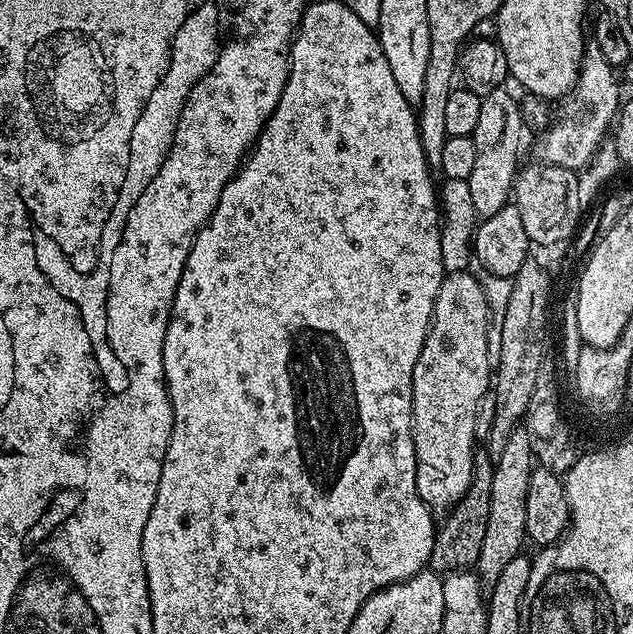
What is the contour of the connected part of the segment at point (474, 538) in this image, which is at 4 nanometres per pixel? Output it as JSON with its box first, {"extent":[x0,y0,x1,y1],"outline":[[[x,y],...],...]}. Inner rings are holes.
{"extent":[429,448,495,571],"outline":[[[484,448],[476,449],[475,467],[472,470],[472,483],[468,491],[449,513],[438,523],[435,531],[435,543],[429,563],[430,569],[442,571],[443,562],[447,568],[471,568],[481,556],[481,543],[485,540],[485,524],[489,524],[489,492],[493,488],[495,464]]]}

